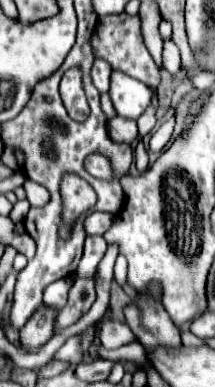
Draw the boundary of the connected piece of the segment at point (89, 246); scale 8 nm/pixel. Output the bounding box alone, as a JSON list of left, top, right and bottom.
[78,236,106,276]

